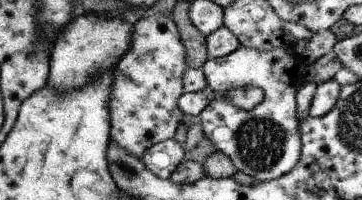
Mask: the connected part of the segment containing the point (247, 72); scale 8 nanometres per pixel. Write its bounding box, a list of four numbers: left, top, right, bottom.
[196,46,309,182]

